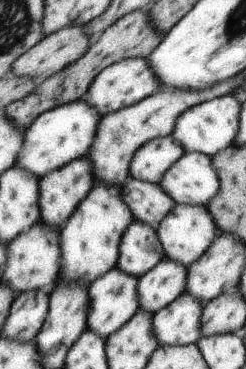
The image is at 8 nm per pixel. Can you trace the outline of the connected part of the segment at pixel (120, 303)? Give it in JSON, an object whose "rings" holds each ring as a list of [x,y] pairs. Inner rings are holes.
{"rings":[[[118,269],[109,270],[95,279],[89,286],[90,305],[88,308],[88,328],[106,339],[119,330],[139,309],[138,278]]]}

